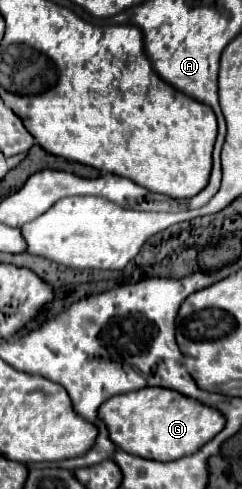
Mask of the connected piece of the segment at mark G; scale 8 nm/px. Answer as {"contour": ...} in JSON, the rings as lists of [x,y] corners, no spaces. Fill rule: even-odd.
{"contour":[[[146,387],[140,391],[116,395],[100,405],[98,417],[106,423],[108,437],[118,449],[154,461],[174,461],[196,453],[202,445],[206,445],[206,441],[220,433],[226,423],[220,411],[216,413],[212,407],[160,387]]]}

